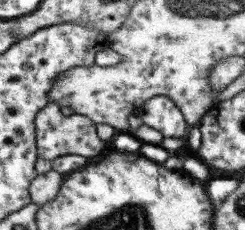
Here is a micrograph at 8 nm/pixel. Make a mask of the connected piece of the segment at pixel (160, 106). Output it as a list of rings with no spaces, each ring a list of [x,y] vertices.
[[[167,96],[150,97],[137,112],[146,126],[160,131],[166,138],[184,138],[188,125],[180,109]]]

